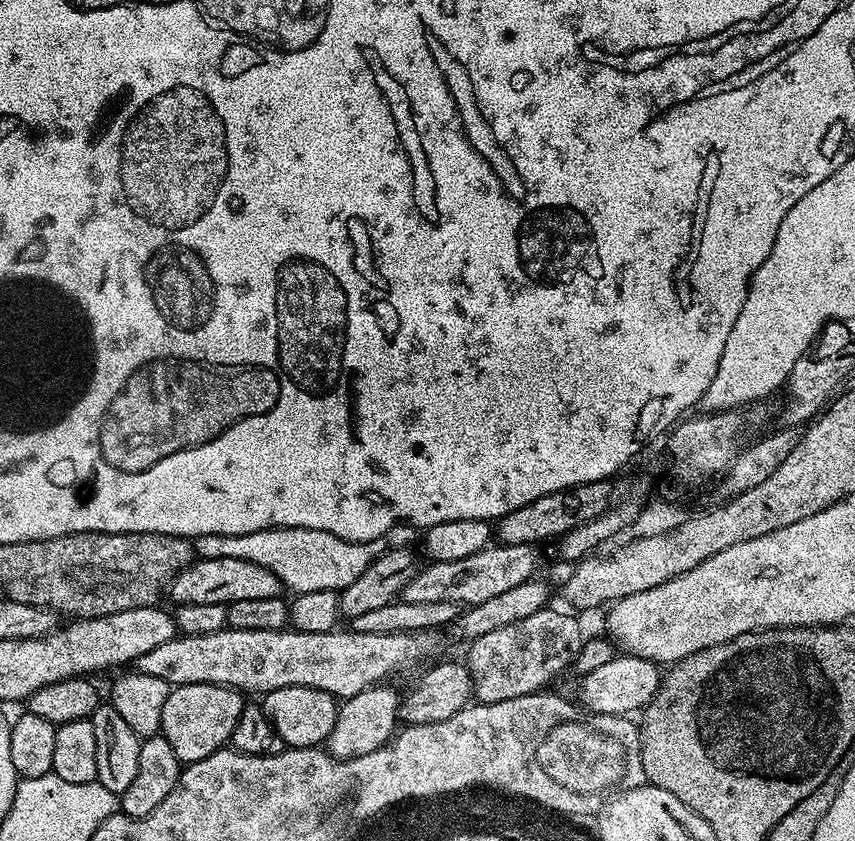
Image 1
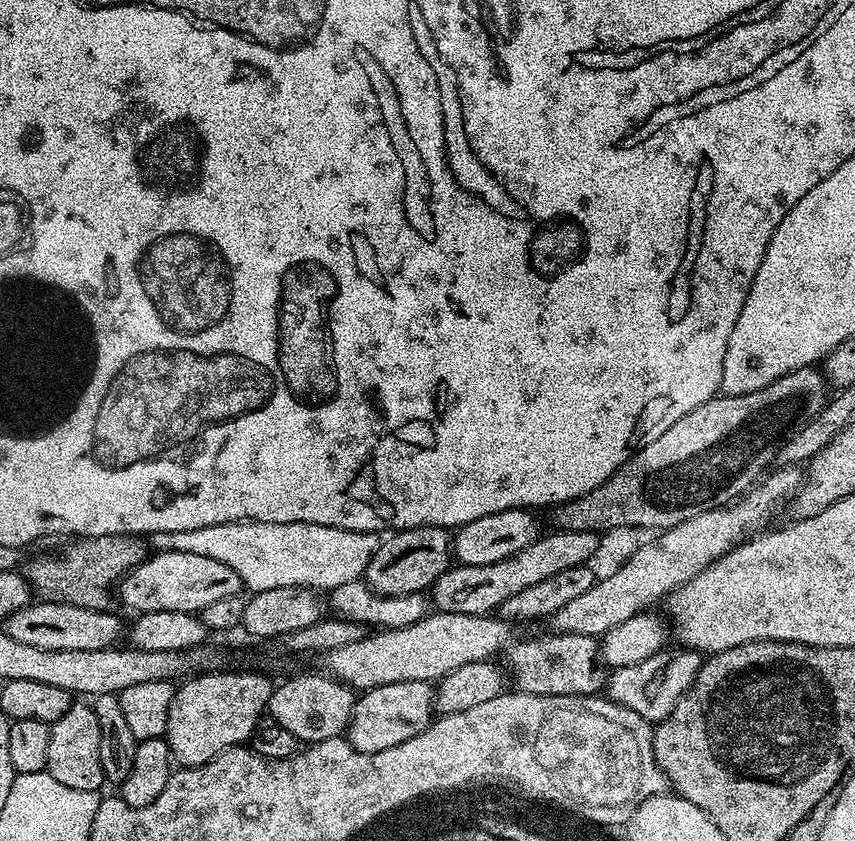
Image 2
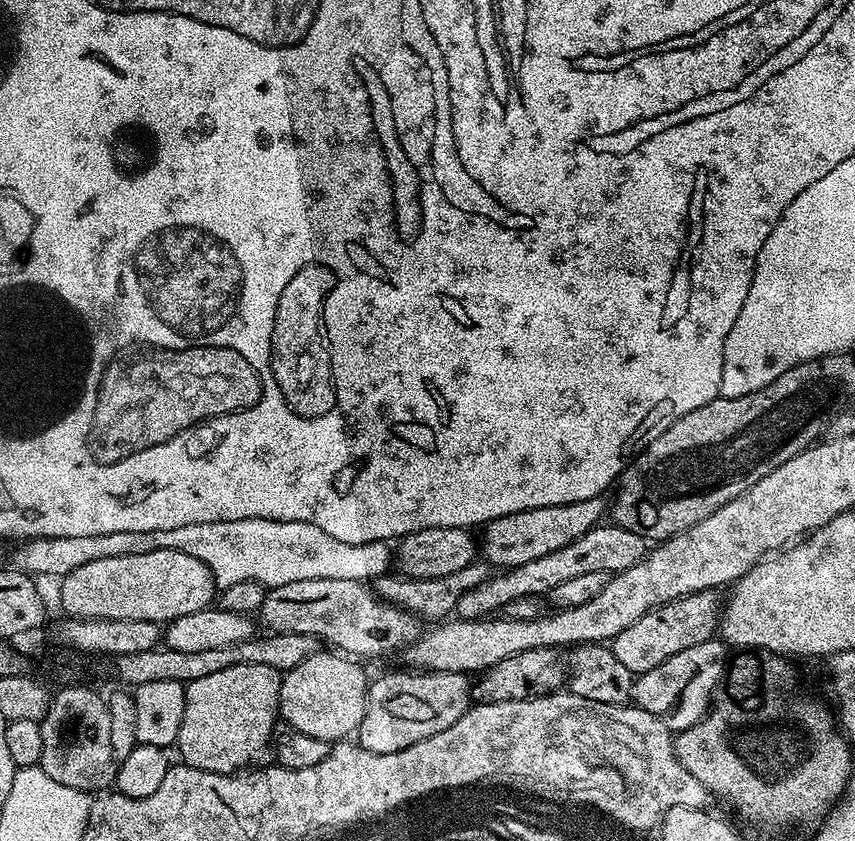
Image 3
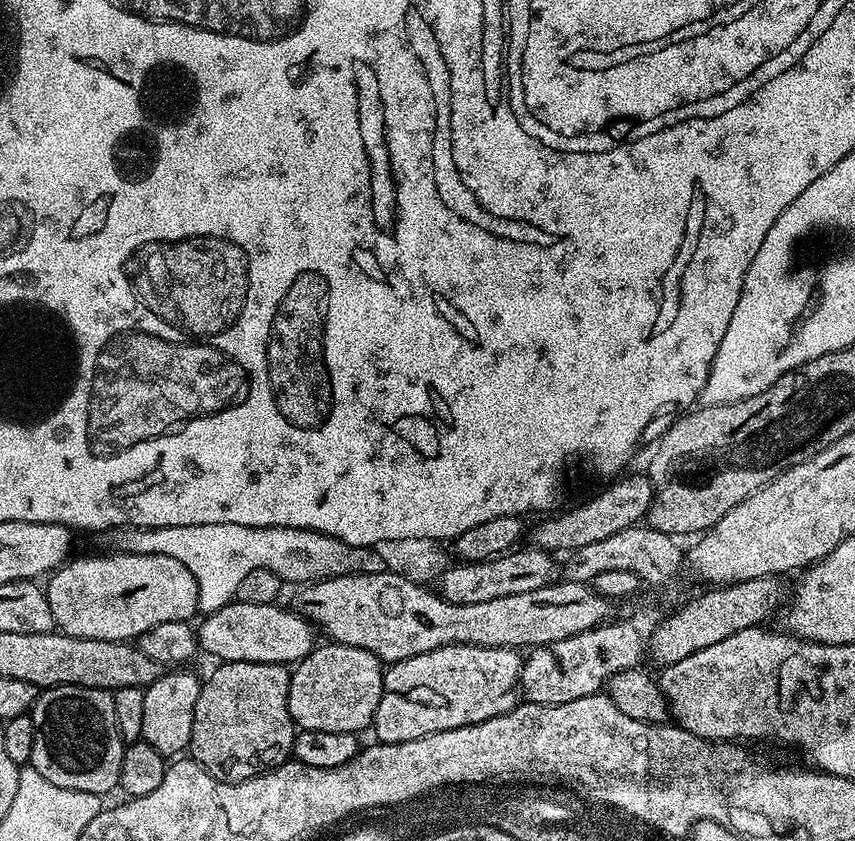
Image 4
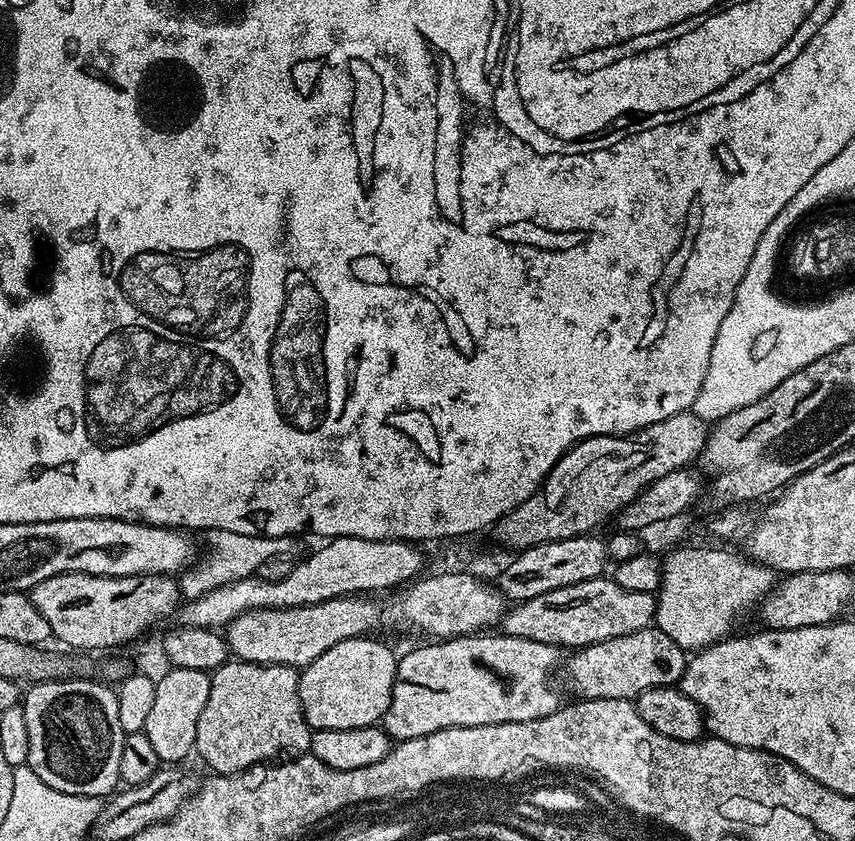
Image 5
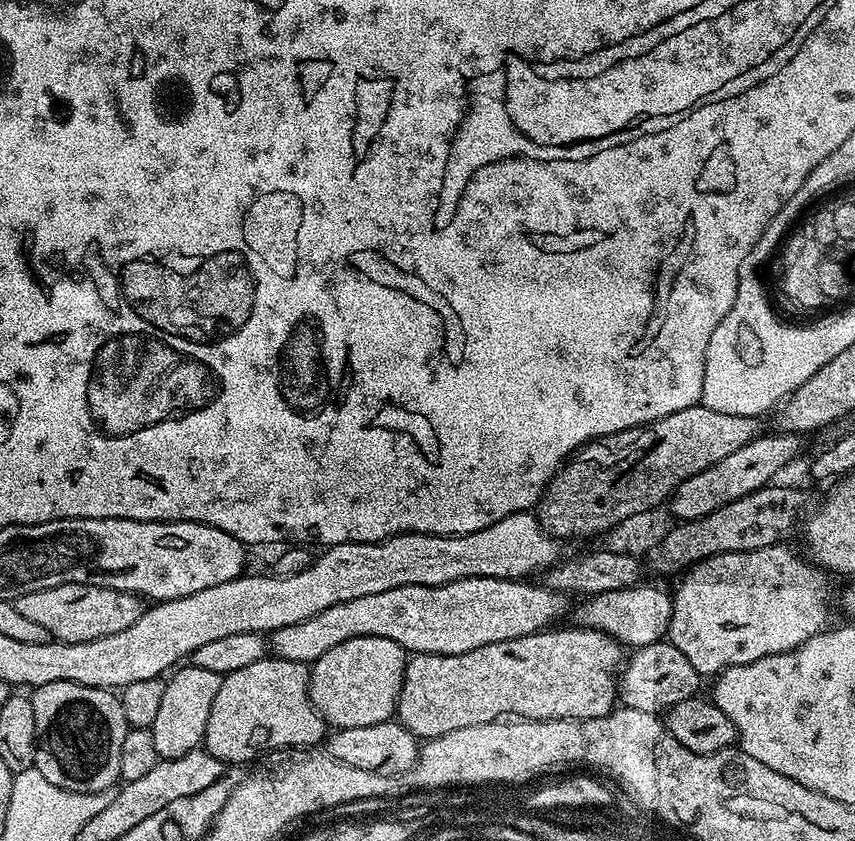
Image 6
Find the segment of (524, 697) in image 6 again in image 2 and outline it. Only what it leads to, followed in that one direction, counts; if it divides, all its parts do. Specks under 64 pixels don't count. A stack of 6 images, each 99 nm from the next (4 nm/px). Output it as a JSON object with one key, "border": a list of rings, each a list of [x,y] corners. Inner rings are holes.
{"border":[[[394,682],[390,686],[367,689],[357,699],[346,729],[346,739],[359,752],[390,750],[406,738],[426,730],[434,719],[434,688],[431,683]]]}

